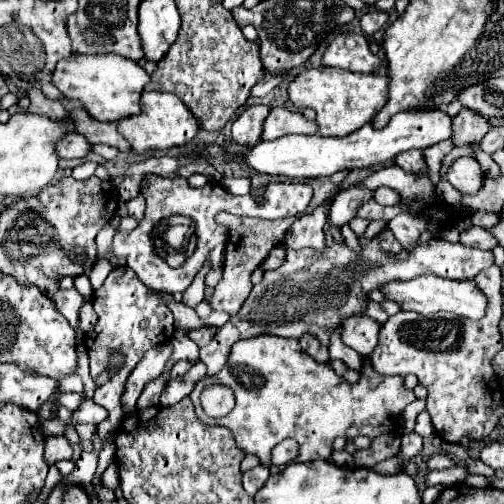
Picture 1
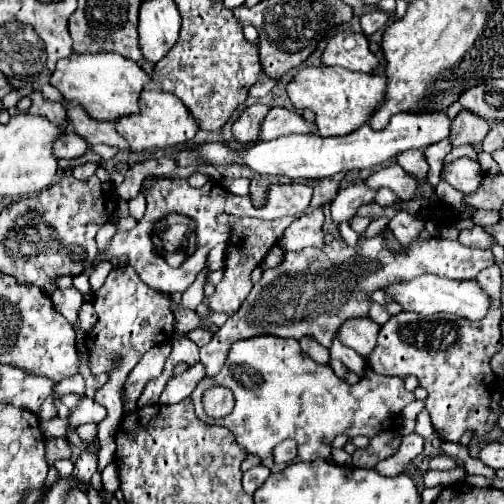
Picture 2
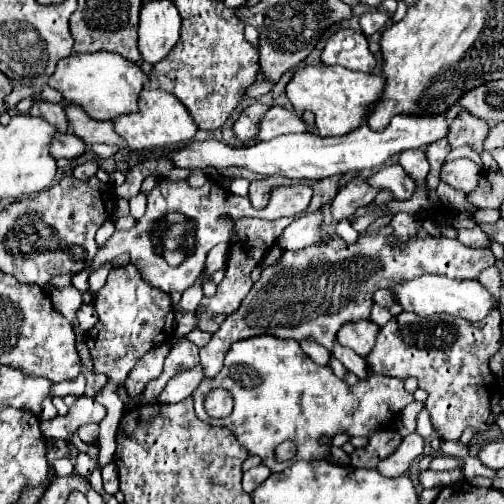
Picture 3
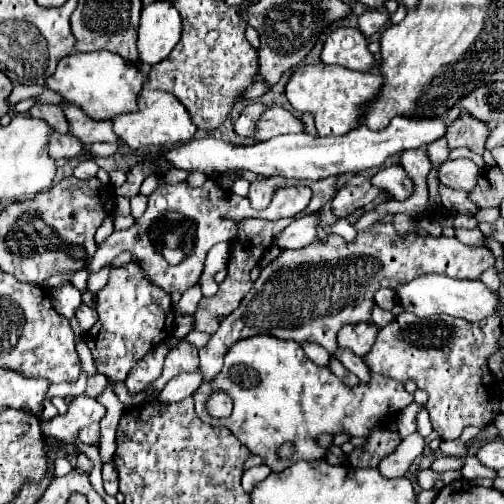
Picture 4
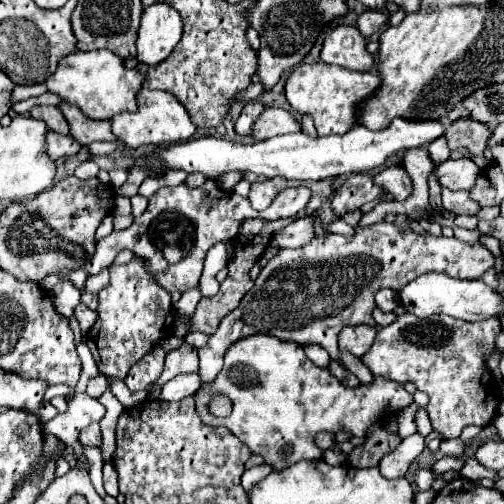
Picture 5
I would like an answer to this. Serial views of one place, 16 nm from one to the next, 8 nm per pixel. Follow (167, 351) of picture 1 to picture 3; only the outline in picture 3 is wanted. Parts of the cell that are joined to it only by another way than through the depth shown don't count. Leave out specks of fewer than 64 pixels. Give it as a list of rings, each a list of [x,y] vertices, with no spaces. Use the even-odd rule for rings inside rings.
[[[160,344],[160,346],[152,348],[150,352],[146,352],[144,358],[140,358],[136,362],[136,366],[130,370],[130,374],[126,378],[126,388],[132,398],[138,396],[140,392],[144,392],[146,384],[150,380],[156,380],[162,374],[162,366],[164,366],[168,352],[170,352],[170,346]]]

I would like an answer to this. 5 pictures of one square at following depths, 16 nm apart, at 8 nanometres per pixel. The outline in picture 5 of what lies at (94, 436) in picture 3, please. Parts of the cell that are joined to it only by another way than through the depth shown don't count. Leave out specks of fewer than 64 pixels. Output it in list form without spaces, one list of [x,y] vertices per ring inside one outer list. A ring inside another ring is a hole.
[[[90,424],[88,428],[84,428],[84,432],[80,432],[80,442],[86,444],[86,446],[102,448],[102,434],[100,434],[100,426],[98,426],[98,424]]]

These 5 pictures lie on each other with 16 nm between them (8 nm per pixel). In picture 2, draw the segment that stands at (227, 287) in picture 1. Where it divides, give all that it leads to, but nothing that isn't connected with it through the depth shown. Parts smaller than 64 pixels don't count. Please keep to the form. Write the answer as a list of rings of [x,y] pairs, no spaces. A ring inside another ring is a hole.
[[[228,214],[218,216],[220,222],[228,222],[232,226],[232,238],[228,242],[228,254],[226,254],[226,268],[224,268],[224,278],[216,286],[216,294],[210,296],[208,300],[202,300],[210,312],[226,312],[232,314],[240,308],[242,300],[248,296],[252,290],[250,282],[250,272],[264,260],[268,250],[280,240],[284,230],[292,224],[294,218],[280,218],[280,220],[260,220],[260,218],[234,218]]]

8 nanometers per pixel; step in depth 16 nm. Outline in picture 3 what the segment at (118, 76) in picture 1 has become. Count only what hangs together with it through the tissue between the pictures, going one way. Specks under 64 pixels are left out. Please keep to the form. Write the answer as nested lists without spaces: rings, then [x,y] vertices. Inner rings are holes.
[[[112,52],[94,54],[70,54],[62,58],[56,72],[48,78],[48,86],[58,90],[66,102],[78,104],[94,120],[114,120],[120,114],[136,112],[138,94],[142,92],[148,76],[130,60],[116,56]]]

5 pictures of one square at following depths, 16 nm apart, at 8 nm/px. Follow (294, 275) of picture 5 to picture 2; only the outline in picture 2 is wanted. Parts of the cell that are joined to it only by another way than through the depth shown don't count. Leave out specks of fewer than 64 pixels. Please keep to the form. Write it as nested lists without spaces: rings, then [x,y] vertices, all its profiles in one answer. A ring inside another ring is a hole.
[[[380,234],[360,236],[356,246],[348,246],[342,238],[334,238],[322,248],[286,250],[280,266],[266,268],[258,284],[240,306],[240,312],[232,314],[212,336],[212,340],[200,348],[200,362],[206,368],[206,376],[216,376],[224,366],[230,346],[238,340],[272,334],[278,338],[302,340],[304,336],[318,340],[330,348],[338,328],[350,318],[368,318],[372,304],[372,292],[386,288],[394,282],[412,280],[422,274],[438,274],[454,280],[474,280],[480,270],[494,264],[492,250],[468,248],[458,240],[428,238],[414,240],[412,246],[400,250],[384,248]]]

